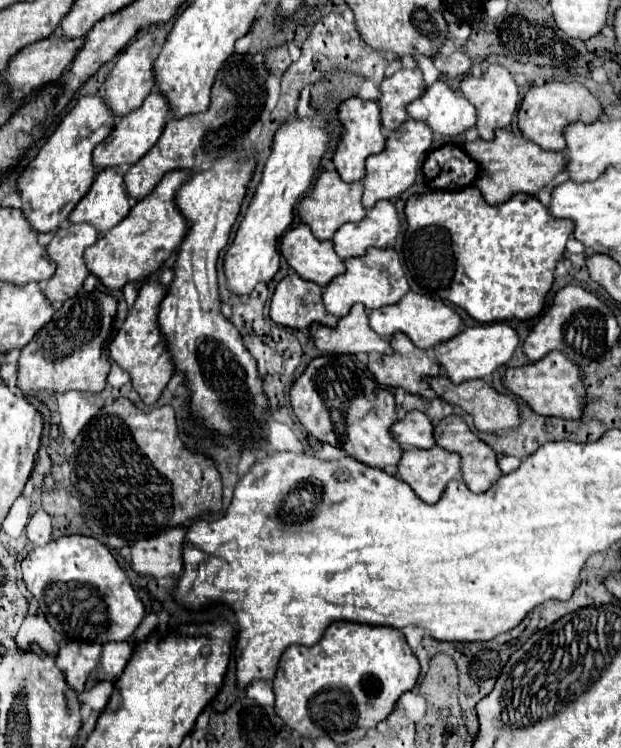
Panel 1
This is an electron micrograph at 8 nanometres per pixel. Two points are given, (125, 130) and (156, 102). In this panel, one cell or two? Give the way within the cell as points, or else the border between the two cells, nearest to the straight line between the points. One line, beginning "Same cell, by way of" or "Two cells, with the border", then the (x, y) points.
Same cell, by way of (139, 135), (147, 103)

